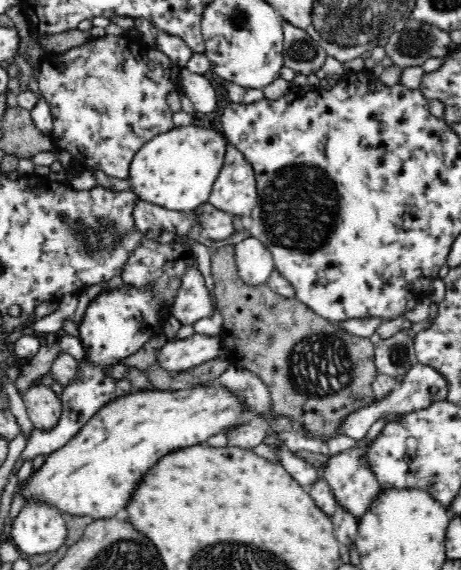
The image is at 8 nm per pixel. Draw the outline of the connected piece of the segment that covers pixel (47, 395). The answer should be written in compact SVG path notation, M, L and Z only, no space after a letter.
M40 383L22 394L27 415L37 428L51 428L57 424L62 400L49 386Z

